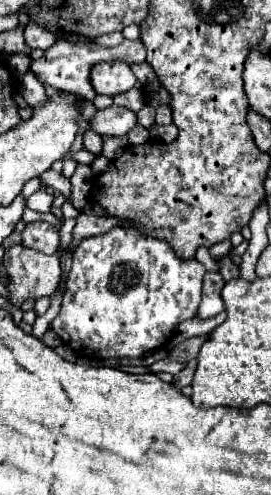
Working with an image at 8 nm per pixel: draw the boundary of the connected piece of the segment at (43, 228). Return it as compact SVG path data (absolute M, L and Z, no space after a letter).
M35 221L23 229L23 245L45 255L53 255L59 249L59 233L53 225L45 221Z

